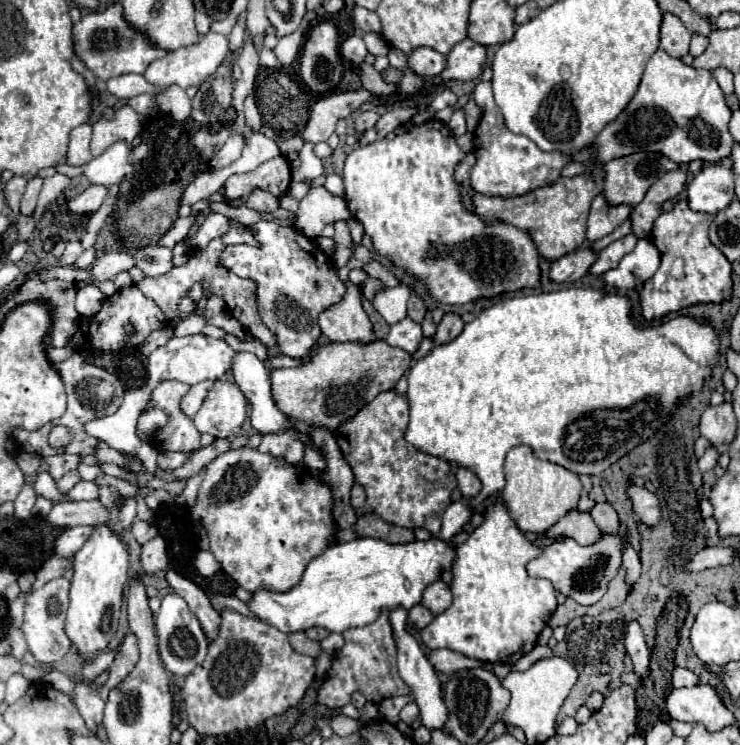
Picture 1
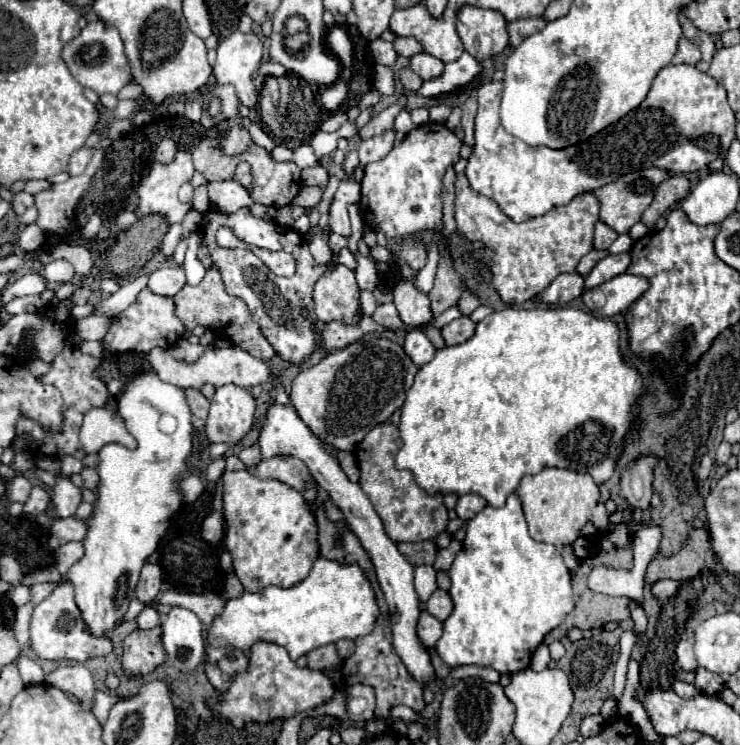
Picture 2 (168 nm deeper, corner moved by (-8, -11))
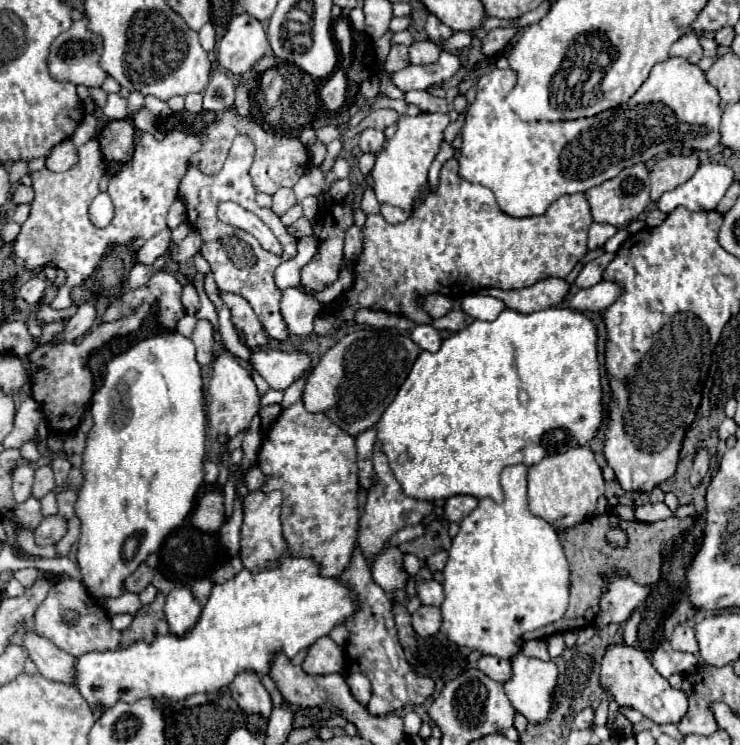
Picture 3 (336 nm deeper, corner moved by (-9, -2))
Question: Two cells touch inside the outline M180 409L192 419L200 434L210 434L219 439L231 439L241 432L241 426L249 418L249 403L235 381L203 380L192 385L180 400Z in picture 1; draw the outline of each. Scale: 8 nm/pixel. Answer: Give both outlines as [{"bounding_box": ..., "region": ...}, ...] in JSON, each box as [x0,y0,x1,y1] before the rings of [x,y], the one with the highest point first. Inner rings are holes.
[{"bounding_box":[192,380,249,439],"region":[[[216,380],[207,394],[201,409],[192,418],[195,428],[200,434],[210,434],[219,439],[231,439],[241,432],[241,426],[249,418],[249,403],[235,381]]]},{"bounding_box":[180,380,215,419],"region":[[[203,380],[199,384],[192,385],[183,395],[182,400],[180,400],[180,409],[187,418],[192,419],[201,409],[201,405],[214,384],[215,381],[213,380]]]}]

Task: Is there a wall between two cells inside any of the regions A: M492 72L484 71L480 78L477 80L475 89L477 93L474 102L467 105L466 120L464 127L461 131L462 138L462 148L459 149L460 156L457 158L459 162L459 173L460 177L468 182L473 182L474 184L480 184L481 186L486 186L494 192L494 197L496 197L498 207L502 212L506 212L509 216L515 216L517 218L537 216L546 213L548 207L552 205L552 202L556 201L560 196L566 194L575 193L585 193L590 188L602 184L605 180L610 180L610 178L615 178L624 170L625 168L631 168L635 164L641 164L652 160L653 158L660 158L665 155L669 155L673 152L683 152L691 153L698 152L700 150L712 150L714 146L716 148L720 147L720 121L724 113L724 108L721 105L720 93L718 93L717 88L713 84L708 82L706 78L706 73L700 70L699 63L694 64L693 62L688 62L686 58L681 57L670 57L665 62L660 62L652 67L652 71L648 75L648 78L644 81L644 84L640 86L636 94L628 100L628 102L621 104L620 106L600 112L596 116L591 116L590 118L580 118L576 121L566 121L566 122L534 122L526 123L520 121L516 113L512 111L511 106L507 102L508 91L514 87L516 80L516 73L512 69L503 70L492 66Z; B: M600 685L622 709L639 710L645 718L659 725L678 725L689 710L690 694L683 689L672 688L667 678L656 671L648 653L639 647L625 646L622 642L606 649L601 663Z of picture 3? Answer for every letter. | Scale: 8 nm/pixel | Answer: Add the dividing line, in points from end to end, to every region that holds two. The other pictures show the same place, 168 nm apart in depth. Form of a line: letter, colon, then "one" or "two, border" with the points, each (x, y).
A: one
B: one

